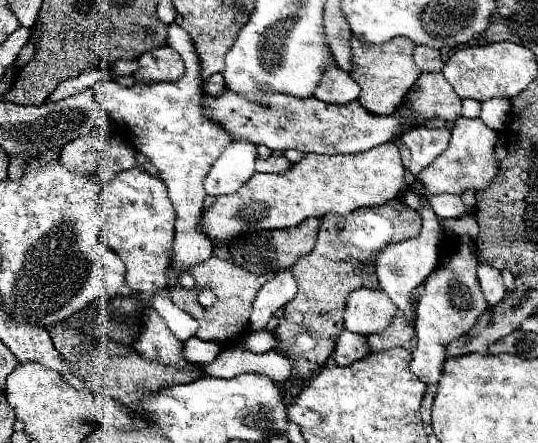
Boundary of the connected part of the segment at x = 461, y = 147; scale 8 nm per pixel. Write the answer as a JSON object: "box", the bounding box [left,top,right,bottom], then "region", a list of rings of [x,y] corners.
{"box":[417,117,497,195],"region":[[[461,117],[453,123],[453,135],[449,147],[443,155],[439,155],[427,169],[417,175],[417,181],[425,187],[427,195],[437,193],[457,193],[463,191],[481,191],[497,177],[497,163],[493,159],[493,149],[497,143],[497,133],[489,129],[481,119]]]}

